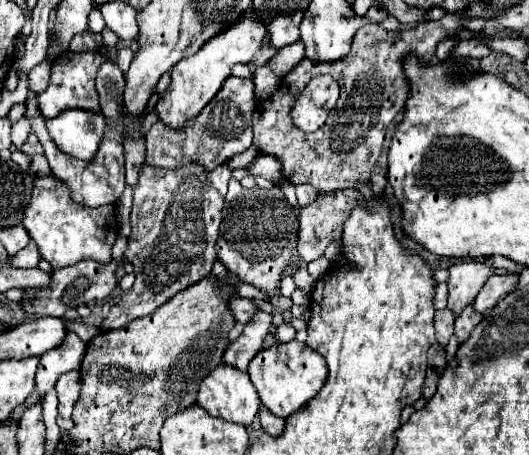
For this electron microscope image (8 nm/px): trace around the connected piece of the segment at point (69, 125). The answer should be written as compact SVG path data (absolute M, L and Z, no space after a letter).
M66 110L48 120L48 132L56 146L78 160L92 160L98 154L100 140L106 132L104 114L88 114L88 110Z

